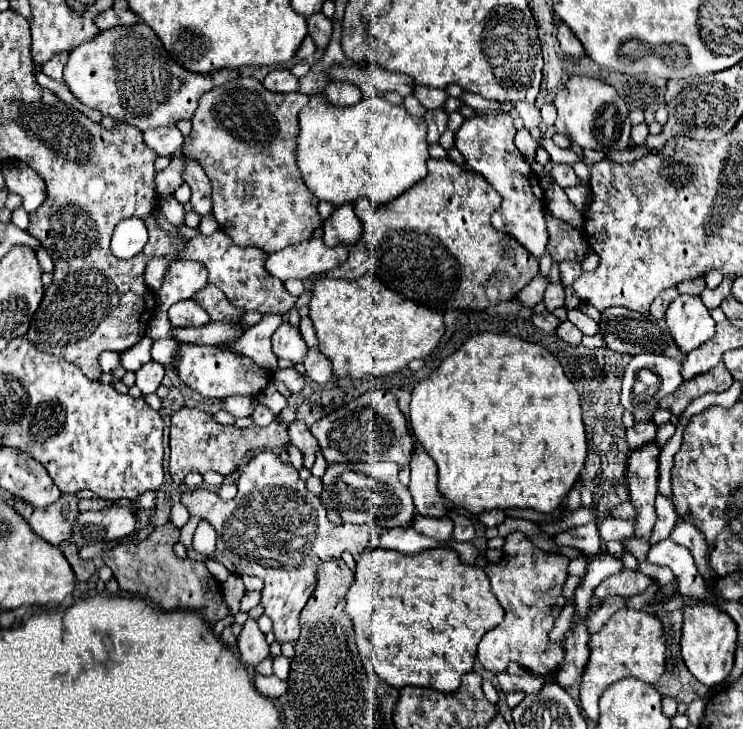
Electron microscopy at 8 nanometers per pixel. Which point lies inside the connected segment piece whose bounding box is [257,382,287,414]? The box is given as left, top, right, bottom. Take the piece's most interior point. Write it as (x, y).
(271, 397)

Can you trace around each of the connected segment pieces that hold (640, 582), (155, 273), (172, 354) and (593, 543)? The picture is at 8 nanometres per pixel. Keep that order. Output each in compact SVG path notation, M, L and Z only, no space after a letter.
M623 570L615 576L609 576L607 580L603 580L603 584L599 584L595 588L595 596L599 600L607 598L607 596L623 596L623 598L631 598L637 594L643 594L647 590L647 586L651 584L651 578L647 578L645 574L641 574L639 570Z
M153 258L149 264L147 264L147 270L145 270L145 284L157 292L161 288L161 282L163 282L163 276L165 276L165 270L167 270L167 264L171 262L171 258Z
M173 336L167 338L155 338L151 344L151 358L155 362L161 362L163 366L173 366L179 360L179 346L181 342Z
M597 518L581 526L581 528L573 528L573 530L557 534L555 536L555 544L573 546L573 548L584 551L587 555L599 552L601 540L599 540L598 536Z

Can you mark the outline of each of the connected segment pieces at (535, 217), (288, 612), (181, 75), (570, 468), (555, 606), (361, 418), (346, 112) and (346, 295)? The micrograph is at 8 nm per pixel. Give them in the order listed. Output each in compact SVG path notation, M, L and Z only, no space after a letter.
M507 112L499 116L475 116L463 122L461 130L455 136L455 146L465 156L467 166L479 172L503 198L501 206L491 216L491 224L497 230L515 236L533 256L541 258L543 254L547 254L547 240L549 240L543 218L545 196L537 174L529 168L523 154L515 148L513 136L515 136L515 124Z
M261 450L251 456L241 470L237 486L237 496L227 502L203 488L183 492L181 502L191 518L181 528L179 540L187 546L189 558L201 560L201 554L193 548L193 534L197 524L207 520L217 532L217 550L211 558L221 562L231 574L261 578L265 582L261 606L273 620L275 640L279 644L297 642L301 632L299 615L315 590L319 564L341 558L343 552L363 552L367 548L371 524L331 524L325 516L323 502L305 488L297 470L281 462L271 450Z
M145 22L99 32L97 38L69 52L65 68L65 82L79 102L141 132L189 120L205 92L237 78L239 72L227 68L209 74L187 72L167 54L157 34Z
M483 332L483 334L471 336L455 354L445 358L441 362L441 366L427 380L419 382L413 388L413 398L409 404L409 420L411 420L411 428L417 436L417 440L423 444L423 448L435 460L435 464L439 468L437 488L439 488L441 496L447 502L455 504L455 508L471 512L471 514L481 514L481 512L489 512L489 510L507 510L507 508L531 508L537 512L551 514L561 506L561 502L565 500L569 490L575 486L581 470L585 468L585 460L587 460L587 438L585 438L585 428L581 422L579 394L577 394L573 382L565 376L563 366L547 348L543 348L541 344L535 344L535 342L527 342L527 340L509 336L509 334Z
M521 532L507 536L503 552L507 556L505 562L487 564L485 572L491 580L493 594L505 608L505 620L481 638L477 658L493 674L503 672L509 662L519 662L531 674L549 676L563 660L561 642L549 644L549 630L565 606L561 588L567 578L569 558L543 552L541 548L533 546Z
M369 390L353 402L341 406L339 410L323 416L311 426L311 432L319 440L327 464L391 460L403 466L409 462L413 452L407 430L409 424L405 414L399 410L395 396L385 390Z
M311 94L309 96L309 102L301 108L299 112L299 138L297 138L297 166L303 174L303 180L307 184L307 188L319 198L319 200L327 200L327 202L333 202L335 206L341 206L341 204L349 204L349 202L355 202L359 196L367 196L371 200L371 204L385 204L389 200L393 200L395 196L399 196L401 192L405 192L407 188L411 188L413 184L417 184L419 180L423 180L423 176L427 174L427 168L425 168L425 162L429 158L427 154L427 124L425 120L421 118L415 118L415 116L409 116L407 110L403 106L395 106L391 102L387 102L385 98L381 96L369 96L369 98L361 98L357 104L353 106L335 106L335 104L327 104L327 98L325 94Z
M372 272L353 282L333 278L315 280L309 318L319 338L319 350L331 360L337 378L387 376L399 372L411 360L429 356L445 334L443 312L423 308L391 292Z

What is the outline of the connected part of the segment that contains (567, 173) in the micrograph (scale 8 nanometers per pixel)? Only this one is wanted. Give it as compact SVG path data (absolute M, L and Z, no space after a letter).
M553 164L551 176L553 176L553 180L555 180L561 188L567 188L567 186L575 186L575 184L579 184L579 180L577 180L577 176L575 176L571 164Z

